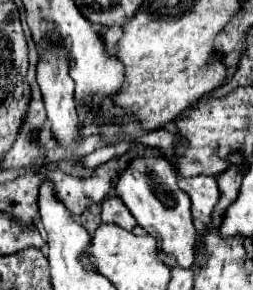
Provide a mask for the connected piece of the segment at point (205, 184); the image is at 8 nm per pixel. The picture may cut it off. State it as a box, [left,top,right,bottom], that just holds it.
[179,175,221,225]

